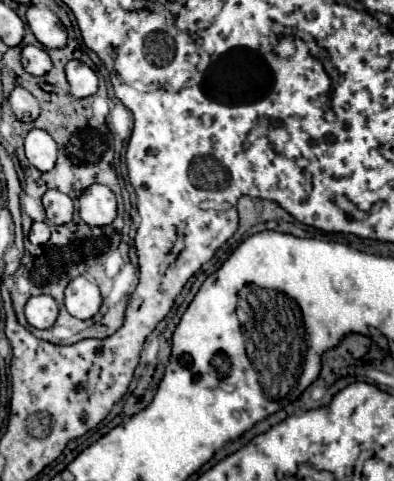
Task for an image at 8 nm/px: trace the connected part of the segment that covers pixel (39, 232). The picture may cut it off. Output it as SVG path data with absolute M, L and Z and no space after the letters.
M34 222L30 230L30 242L32 244L46 244L50 240L50 228L46 222Z

